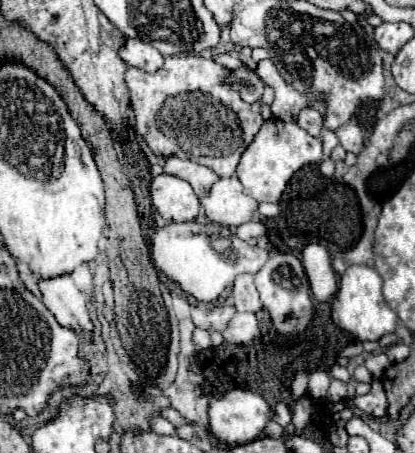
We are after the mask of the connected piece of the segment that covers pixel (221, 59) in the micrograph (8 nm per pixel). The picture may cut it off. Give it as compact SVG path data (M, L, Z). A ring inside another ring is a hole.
M235 54L217 55L214 61L232 70L238 67L247 67Z

